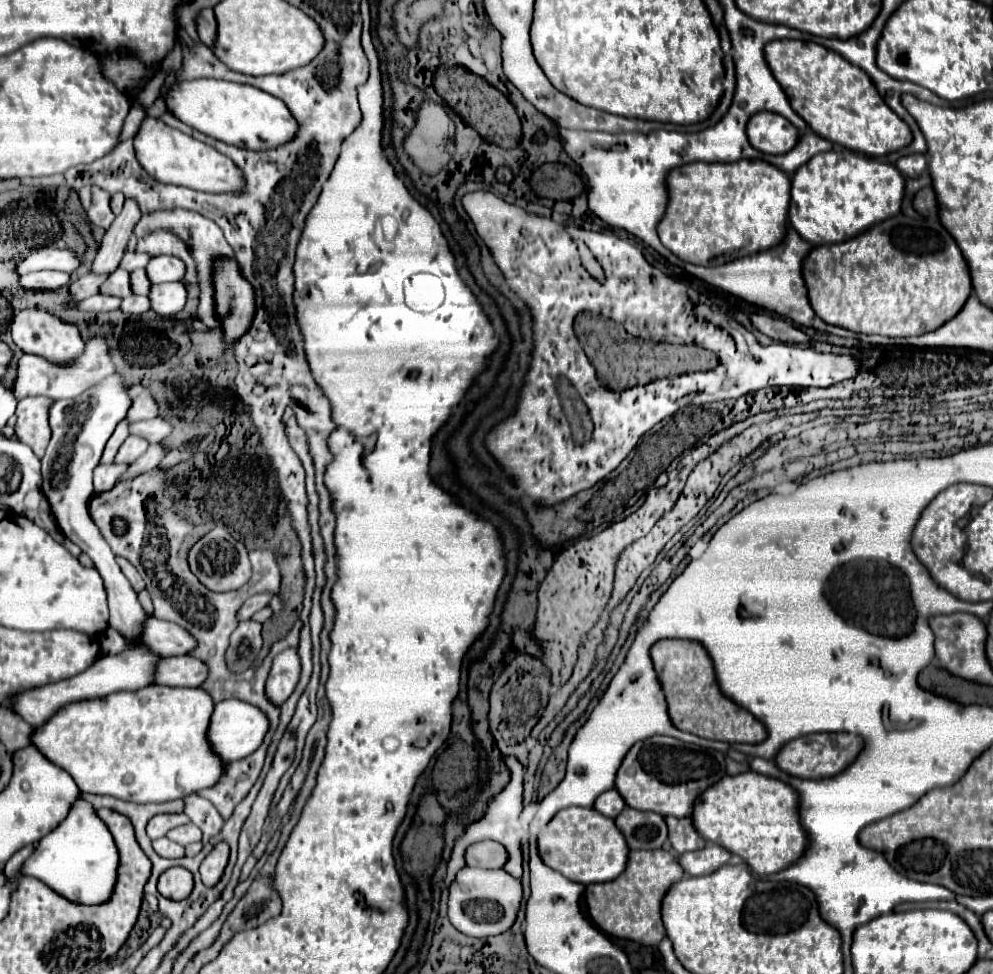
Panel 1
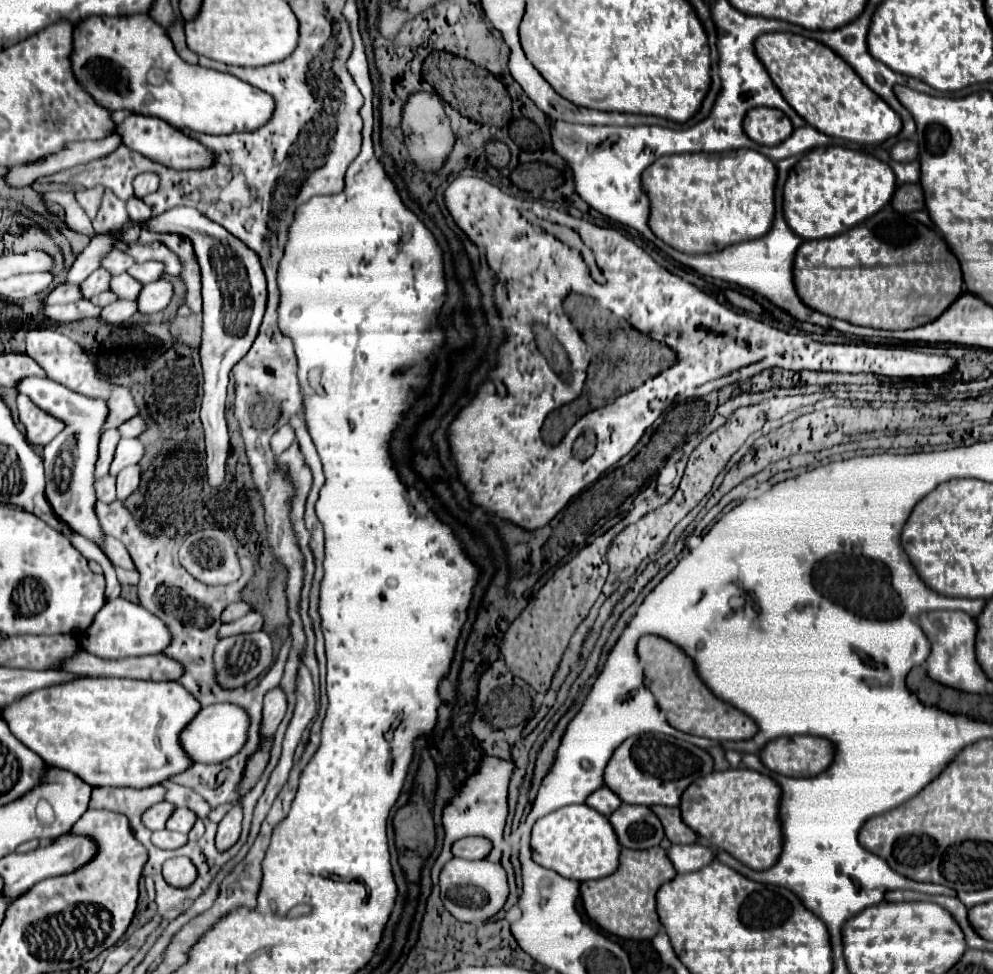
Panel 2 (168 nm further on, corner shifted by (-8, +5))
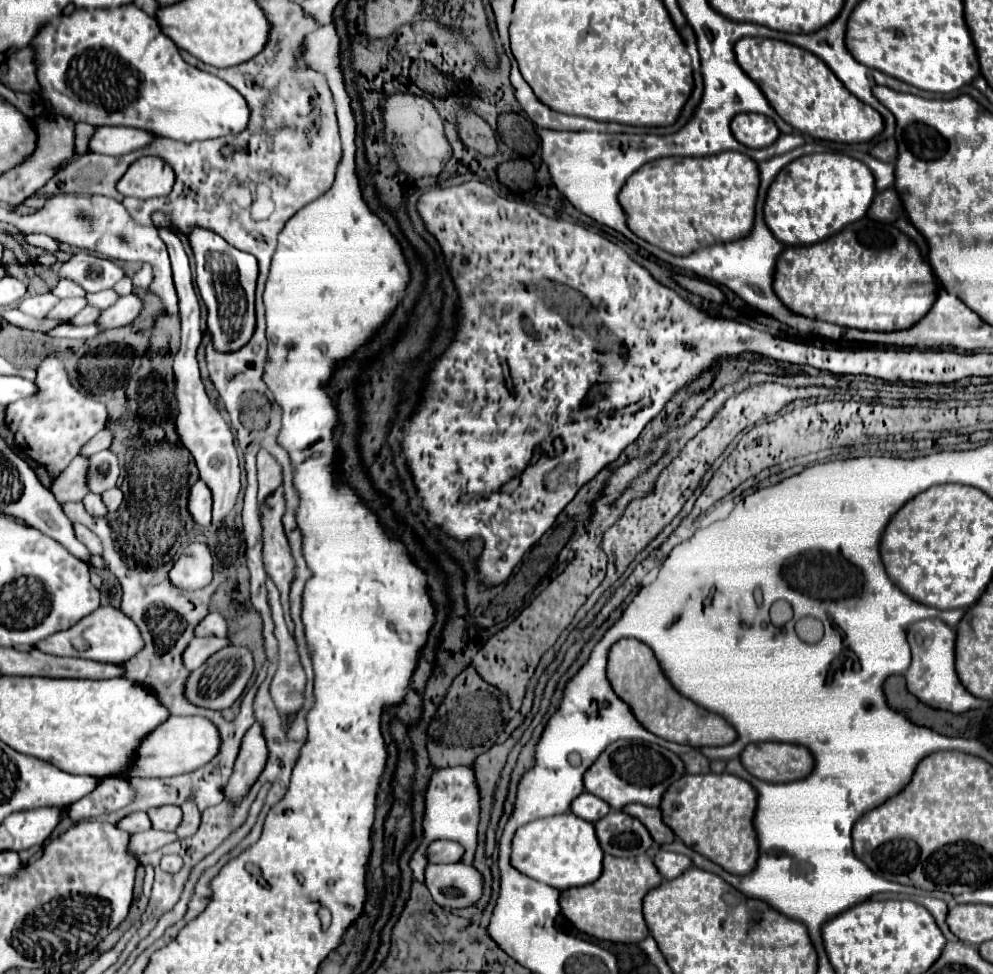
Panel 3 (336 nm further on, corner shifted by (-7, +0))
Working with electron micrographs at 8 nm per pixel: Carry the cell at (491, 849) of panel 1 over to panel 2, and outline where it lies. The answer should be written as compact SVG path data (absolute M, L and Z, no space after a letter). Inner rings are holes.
M464 837L452 847L454 857L462 857L462 859L486 859L490 851L492 851L490 839L482 839L482 837Z

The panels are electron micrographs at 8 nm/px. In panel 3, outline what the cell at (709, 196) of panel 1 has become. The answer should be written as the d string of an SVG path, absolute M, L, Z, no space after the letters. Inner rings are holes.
M741 152L705 158L659 158L643 164L619 192L631 232L649 244L685 256L701 246L731 242L753 228L759 188L757 164Z

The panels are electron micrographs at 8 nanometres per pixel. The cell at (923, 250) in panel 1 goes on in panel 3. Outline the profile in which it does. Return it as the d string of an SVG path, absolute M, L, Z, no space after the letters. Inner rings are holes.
M869 218L865 220L857 220L857 224L849 224L849 228L841 230L837 236L831 236L829 240L823 240L821 244L811 244L805 248L785 248L781 252L781 258L777 258L775 264L775 274L773 274L773 290L777 294L777 298L791 310L797 312L805 318L813 318L813 320L823 320L823 322L833 322L839 324L843 328L857 328L857 330L877 330L877 332L893 332L893 330L905 330L909 326L913 326L917 320L921 320L933 306L935 302L935 294L937 294L937 284L935 284L935 276L929 268L929 264L921 258L919 248L903 234L899 232L895 226L889 224L877 224Z

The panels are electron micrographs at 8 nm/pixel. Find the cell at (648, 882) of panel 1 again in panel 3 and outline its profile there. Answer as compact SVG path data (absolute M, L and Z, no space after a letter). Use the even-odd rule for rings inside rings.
M605 856L603 874L593 884L563 890L559 896L559 908L561 908L561 914L577 930L581 930L597 940L635 944L635 942L641 942L649 934L649 928L647 928L647 924L643 920L643 912L641 912L643 896L649 890L657 888L661 884L661 880L663 878L657 872L657 868L649 856L635 856L633 860Z

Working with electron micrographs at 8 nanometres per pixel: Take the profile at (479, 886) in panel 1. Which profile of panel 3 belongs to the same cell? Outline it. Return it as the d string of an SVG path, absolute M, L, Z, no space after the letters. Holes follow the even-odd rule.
M427 864L425 886L433 900L443 908L473 906L481 898L483 878L473 866L457 864Z

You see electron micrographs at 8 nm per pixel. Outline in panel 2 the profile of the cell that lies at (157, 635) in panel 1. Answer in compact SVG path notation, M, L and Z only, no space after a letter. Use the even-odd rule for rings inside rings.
M122 597L110 599L102 611L98 611L94 623L86 631L86 635L80 639L80 645L84 651L98 655L102 659L124 659L124 657L138 657L138 655L152 655L162 653L170 643L170 629L162 619L156 615L150 615L144 607L130 603Z

